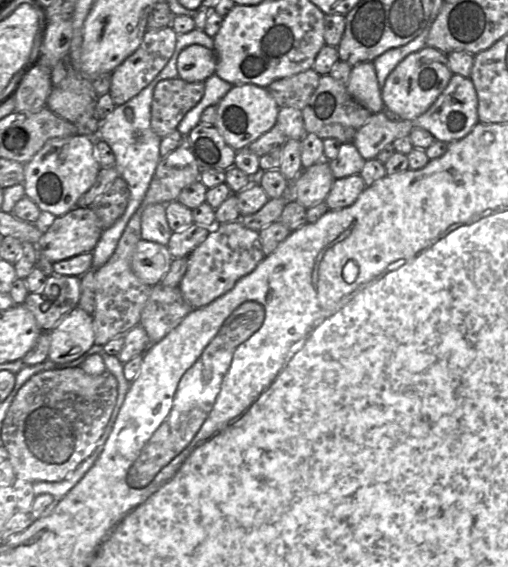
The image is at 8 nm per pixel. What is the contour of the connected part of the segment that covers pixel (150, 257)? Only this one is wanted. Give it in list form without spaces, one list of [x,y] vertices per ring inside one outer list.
[[[141,240],[131,258],[131,269],[143,283],[153,287],[161,283],[174,259],[167,246]]]

